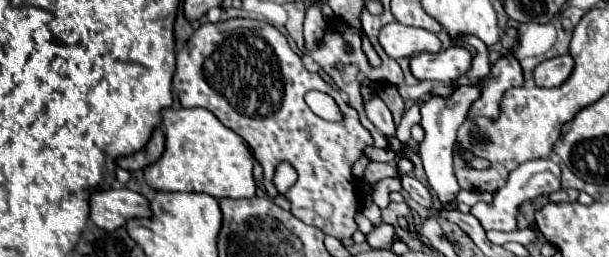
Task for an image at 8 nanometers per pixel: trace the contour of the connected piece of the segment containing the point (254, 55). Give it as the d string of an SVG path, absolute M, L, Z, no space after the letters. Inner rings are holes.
M229 19L223 23L203 23L191 39L183 45L183 49L177 53L177 69L173 75L173 87L179 95L181 107L203 107L211 111L225 127L233 129L237 135L241 135L255 159L263 165L263 185L269 193L269 197L277 197L279 191L273 185L273 173L275 167L281 161L289 161L297 173L297 183L285 193L287 201L291 203L291 213L301 219L307 225L319 227L323 233L337 237L339 241L349 239L357 231L355 213L361 209L361 201L357 195L357 181L351 175L351 165L363 155L363 149L367 145L373 145L373 139L369 131L359 123L357 111L353 111L345 103L343 95L343 115L345 119L339 123L325 121L317 117L305 103L307 91L325 91L327 95L341 95L341 91L327 85L317 73L309 73L303 67L303 61L291 51L287 39L269 23L255 21L255 19ZM317 201L327 201L331 205L331 215L321 217L315 211Z

